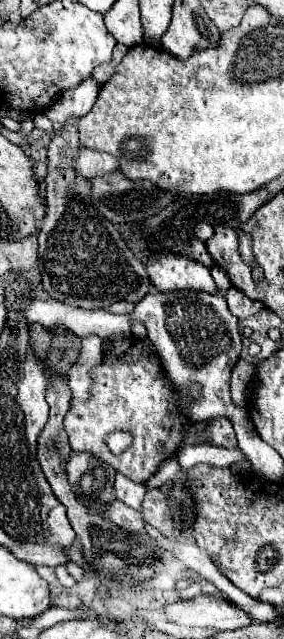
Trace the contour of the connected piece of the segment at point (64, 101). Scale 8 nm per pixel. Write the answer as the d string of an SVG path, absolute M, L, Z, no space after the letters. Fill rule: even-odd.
M93 79L83 81L79 87L75 87L73 91L63 91L59 95L59 99L45 111L45 115L53 121L53 123L65 123L69 117L83 117L91 111L91 107L95 105L97 99L97 83Z

